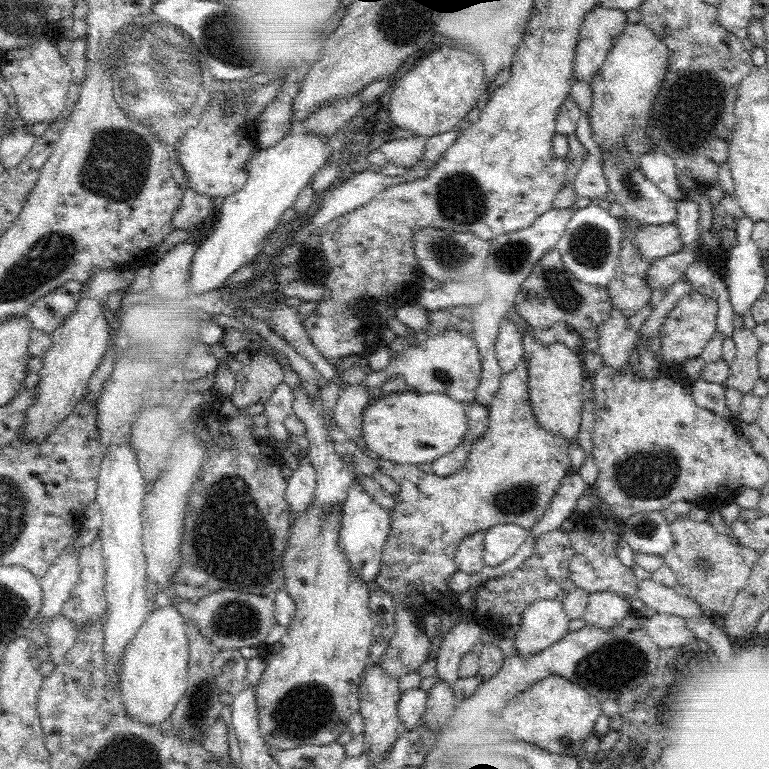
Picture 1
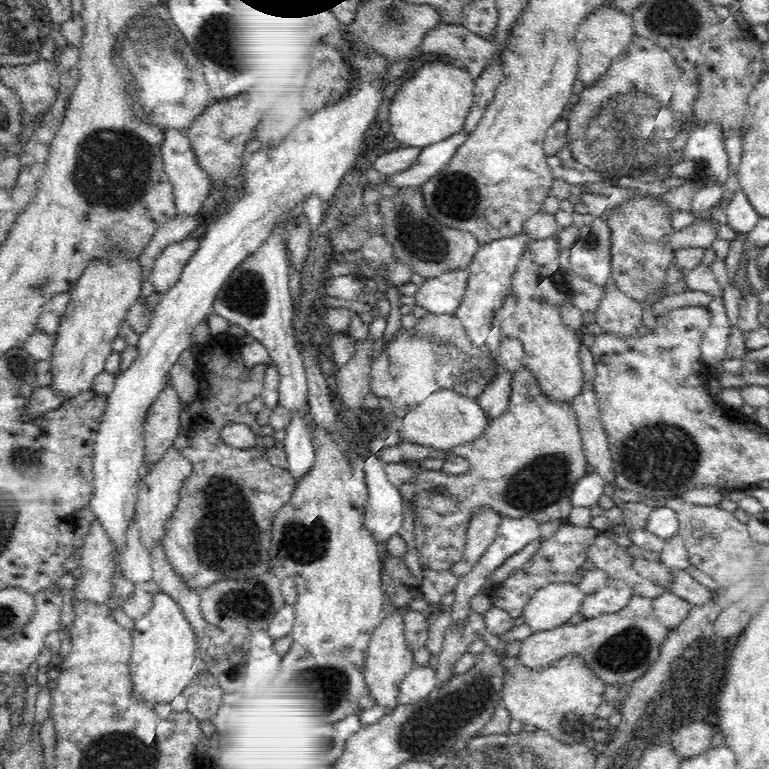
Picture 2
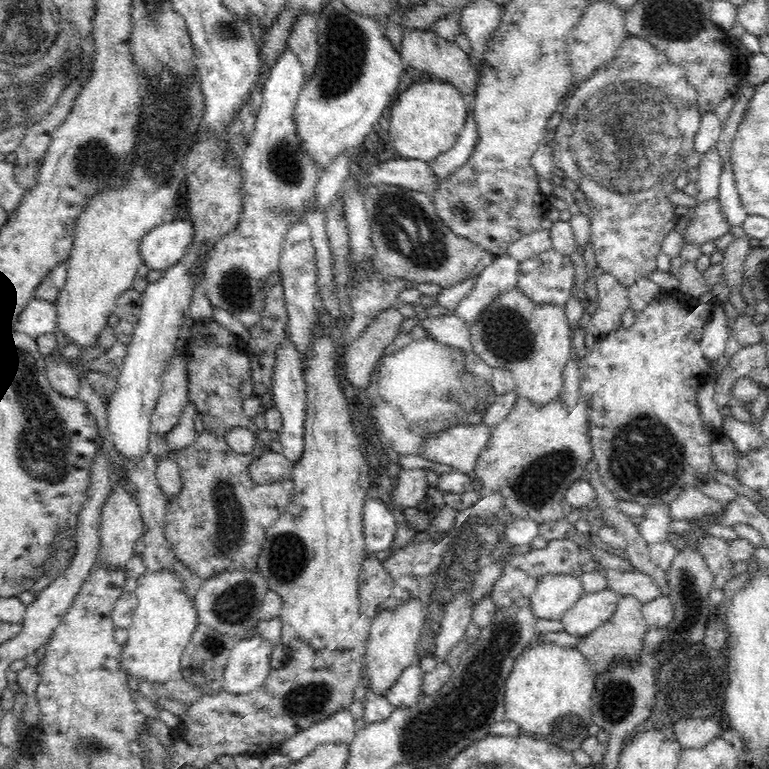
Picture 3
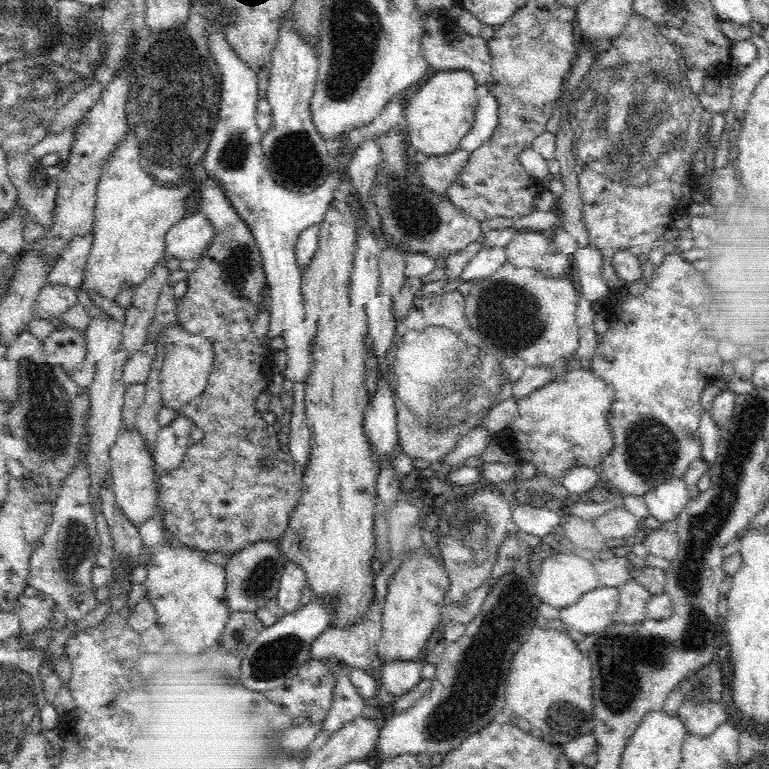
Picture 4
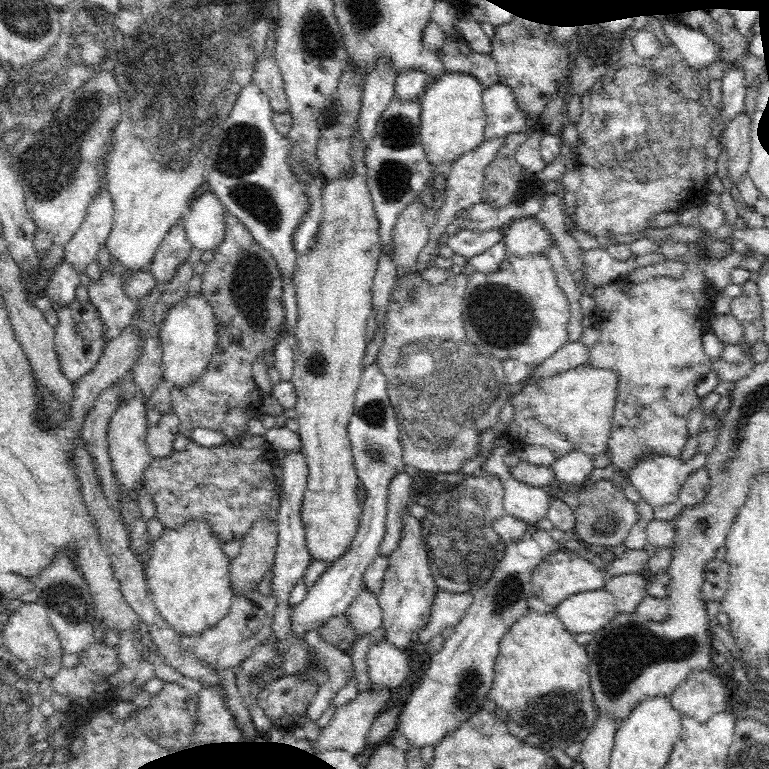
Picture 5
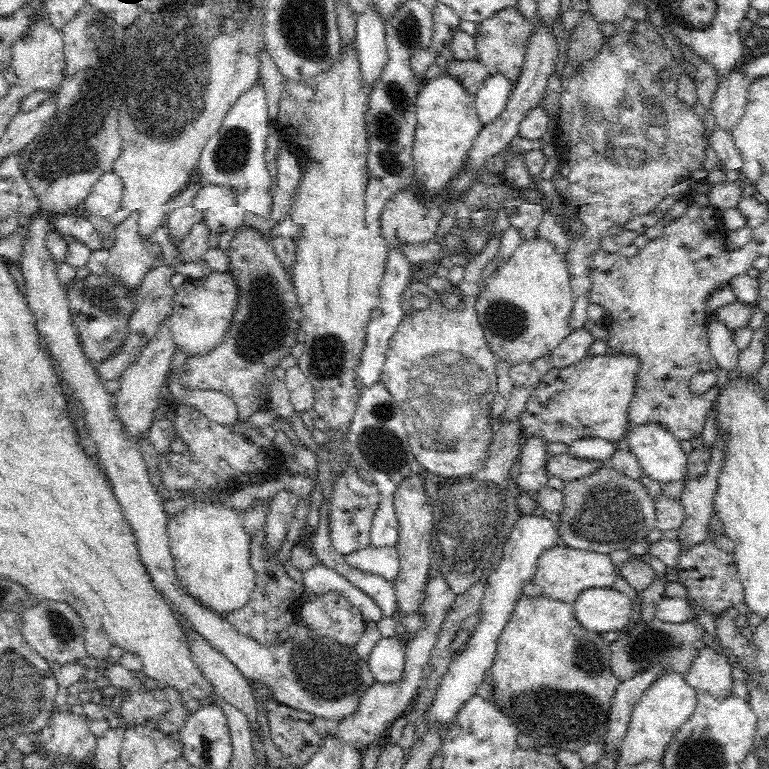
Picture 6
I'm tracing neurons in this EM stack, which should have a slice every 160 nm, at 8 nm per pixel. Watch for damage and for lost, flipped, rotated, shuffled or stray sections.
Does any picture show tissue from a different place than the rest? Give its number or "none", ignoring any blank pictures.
none

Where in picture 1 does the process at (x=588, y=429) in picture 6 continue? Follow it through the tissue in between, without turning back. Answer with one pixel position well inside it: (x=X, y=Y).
(x=513, y=471)

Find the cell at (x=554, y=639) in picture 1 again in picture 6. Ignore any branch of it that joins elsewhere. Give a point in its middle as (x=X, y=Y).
(x=563, y=572)

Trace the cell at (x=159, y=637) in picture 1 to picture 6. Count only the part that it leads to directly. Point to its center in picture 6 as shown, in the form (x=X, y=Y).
(x=210, y=551)

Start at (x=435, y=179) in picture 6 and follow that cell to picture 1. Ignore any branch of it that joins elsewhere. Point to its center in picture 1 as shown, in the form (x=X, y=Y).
(x=431, y=100)

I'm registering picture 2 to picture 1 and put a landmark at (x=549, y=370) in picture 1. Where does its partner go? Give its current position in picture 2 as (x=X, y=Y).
(x=552, y=364)

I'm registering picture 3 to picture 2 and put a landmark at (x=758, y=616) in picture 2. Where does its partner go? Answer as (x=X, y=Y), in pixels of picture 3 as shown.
(x=750, y=627)

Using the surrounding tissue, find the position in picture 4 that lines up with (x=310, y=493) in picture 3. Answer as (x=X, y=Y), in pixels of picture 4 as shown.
(x=322, y=482)

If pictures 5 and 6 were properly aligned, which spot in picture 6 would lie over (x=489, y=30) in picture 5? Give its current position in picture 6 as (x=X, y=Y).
(x=475, y=28)

